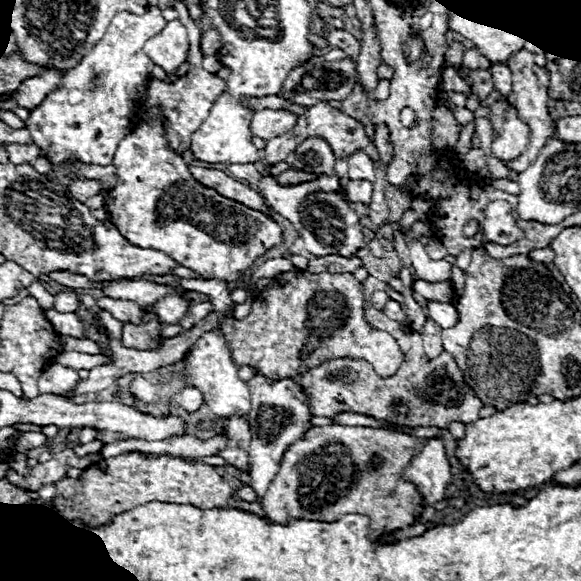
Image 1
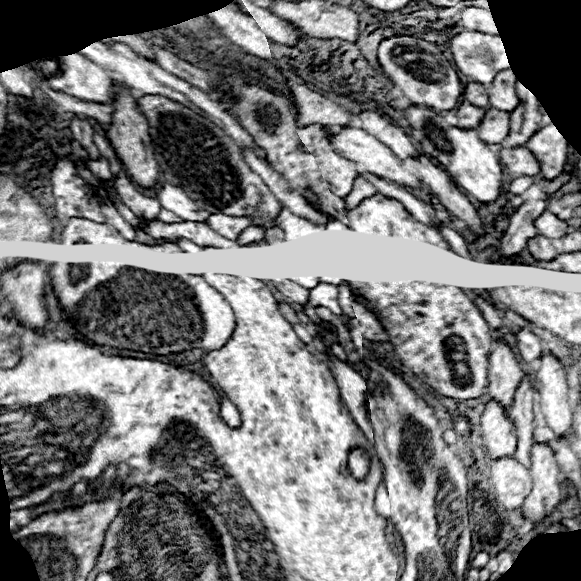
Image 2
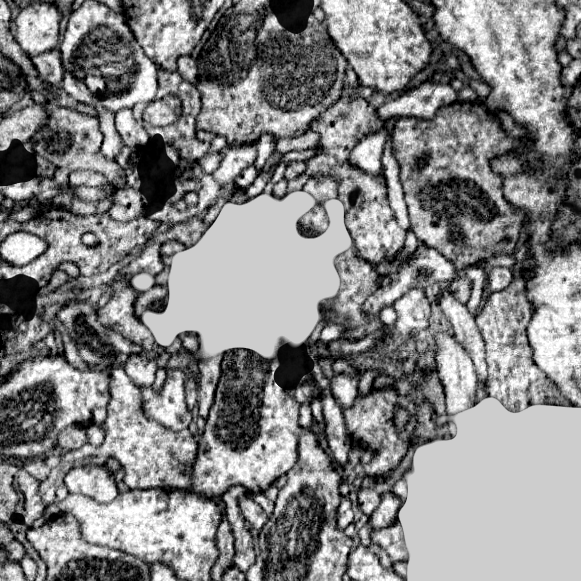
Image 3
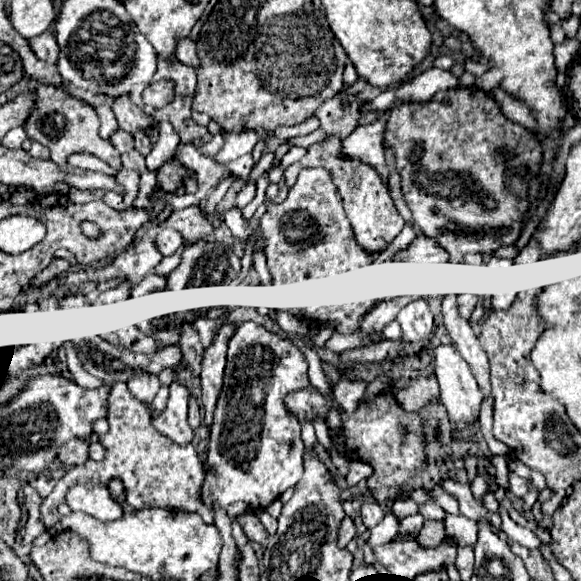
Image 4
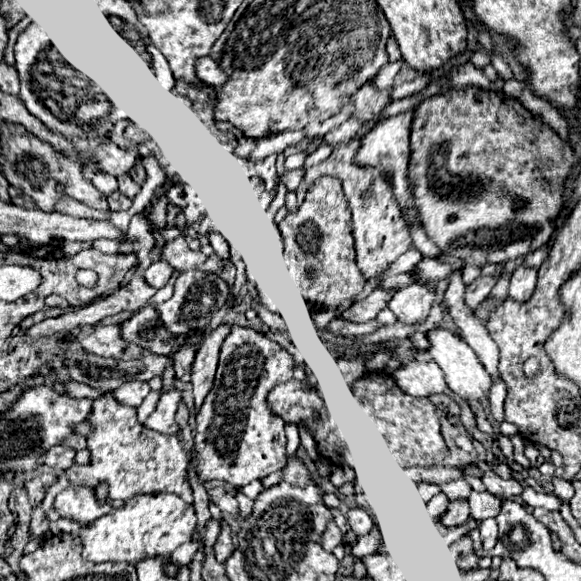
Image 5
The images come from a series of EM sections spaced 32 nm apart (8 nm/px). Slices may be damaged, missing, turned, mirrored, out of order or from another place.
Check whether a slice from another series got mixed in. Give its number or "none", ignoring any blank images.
2

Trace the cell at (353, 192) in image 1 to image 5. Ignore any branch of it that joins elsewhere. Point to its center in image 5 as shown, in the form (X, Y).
(158, 274)

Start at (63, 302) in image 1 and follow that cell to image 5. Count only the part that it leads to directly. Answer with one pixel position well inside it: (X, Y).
(360, 522)

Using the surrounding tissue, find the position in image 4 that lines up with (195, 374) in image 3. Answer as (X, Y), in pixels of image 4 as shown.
(197, 385)

